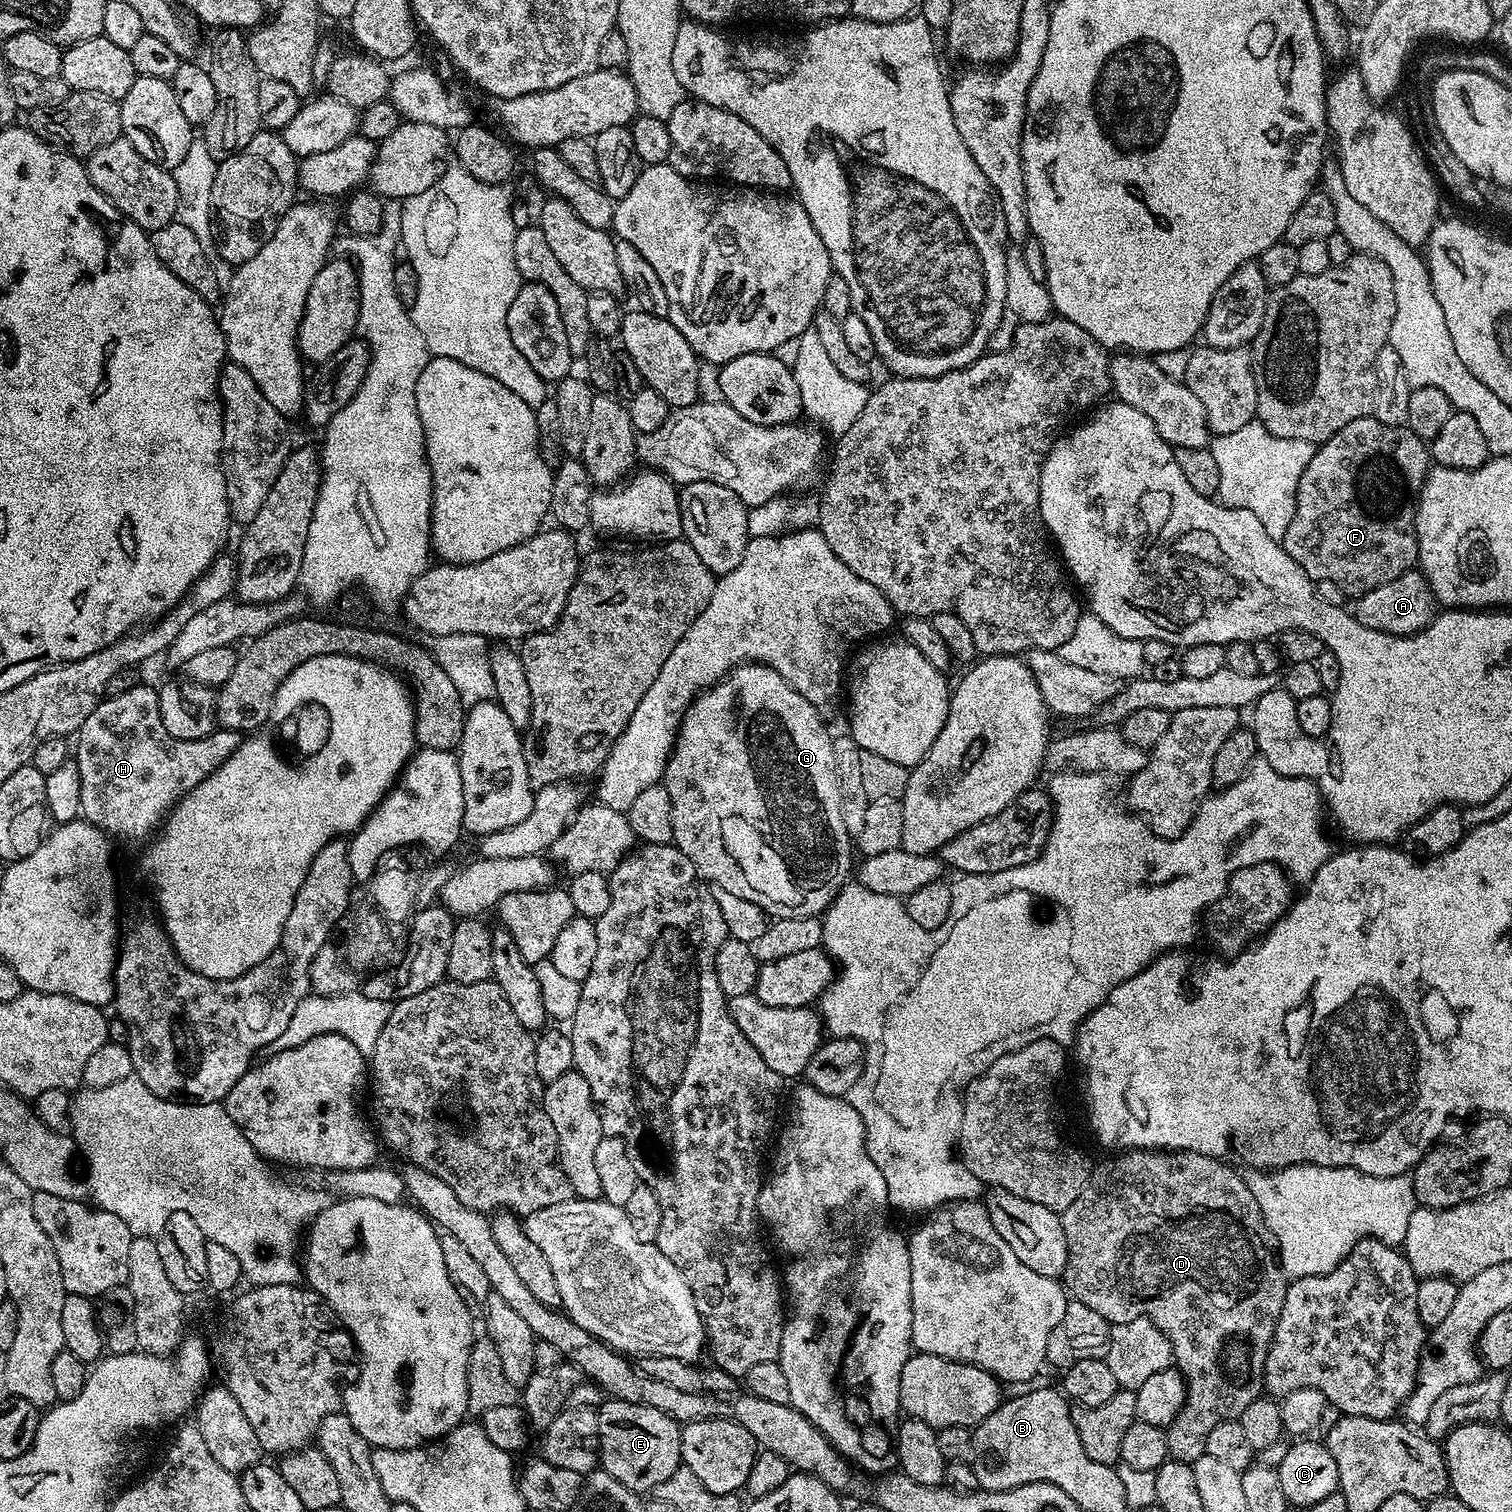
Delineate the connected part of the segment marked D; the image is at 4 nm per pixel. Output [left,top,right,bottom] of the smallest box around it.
[1061,1150,1289,1464]

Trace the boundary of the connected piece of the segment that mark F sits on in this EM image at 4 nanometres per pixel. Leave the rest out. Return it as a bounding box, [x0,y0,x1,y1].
[1283,416,1430,598]

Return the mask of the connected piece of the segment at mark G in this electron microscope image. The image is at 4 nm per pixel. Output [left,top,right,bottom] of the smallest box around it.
[662,663,854,920]

